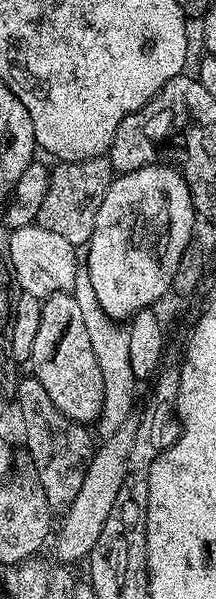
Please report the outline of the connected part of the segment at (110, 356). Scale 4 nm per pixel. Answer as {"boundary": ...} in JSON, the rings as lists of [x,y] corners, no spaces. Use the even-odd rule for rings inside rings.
{"boundary":[[[80,283],[73,294],[81,306],[81,314],[85,318],[85,330],[89,334],[89,343],[93,345],[93,354],[97,354],[97,366],[101,366],[101,376],[105,378],[105,402],[101,406],[101,414],[97,421],[97,432],[99,428],[100,437],[106,438],[117,434],[117,430],[123,423],[132,419],[133,416],[131,407],[135,404],[134,392],[137,381],[129,356],[129,332],[122,323],[112,320],[107,315],[107,311],[99,305],[90,283]]]}

